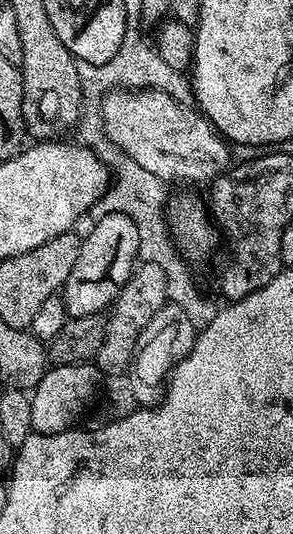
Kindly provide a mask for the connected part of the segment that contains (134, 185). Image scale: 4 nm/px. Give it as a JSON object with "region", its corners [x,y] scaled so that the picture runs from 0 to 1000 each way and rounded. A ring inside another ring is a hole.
{"region":[[[266,112],[256,120],[263,129],[273,169],[283,174],[280,215],[259,234],[266,247],[263,264],[270,272],[297,275],[331,298],[372,315],[389,335],[379,339],[369,356],[358,358],[324,384],[314,397],[324,406],[348,403],[423,403],[461,414],[471,427],[474,472],[468,481],[488,491],[539,494],[573,521],[570,554],[577,564],[631,584],[645,594],[648,607],[679,622],[730,599],[747,581],[747,571],[717,560],[683,554],[638,498],[621,491],[625,481],[587,451],[567,421],[563,393],[573,373],[573,358],[563,343],[519,322],[498,322],[474,313],[468,303],[444,298],[430,287],[403,279],[358,253],[352,212],[345,191],[358,176],[300,176],[300,131],[287,131],[304,116]]]}

